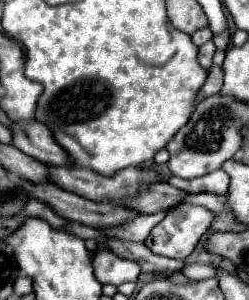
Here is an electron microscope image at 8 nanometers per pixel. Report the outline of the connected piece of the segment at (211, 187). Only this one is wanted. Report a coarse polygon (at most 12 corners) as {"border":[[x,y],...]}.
{"border":[[215,170],[201,178],[167,178],[183,192],[209,192],[225,196],[229,176]]}

